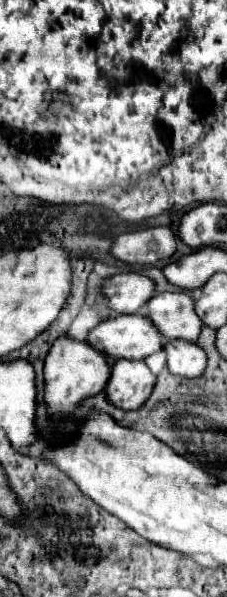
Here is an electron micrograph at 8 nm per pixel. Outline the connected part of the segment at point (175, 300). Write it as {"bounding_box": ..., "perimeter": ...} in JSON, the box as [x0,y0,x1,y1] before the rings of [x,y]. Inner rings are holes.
{"bounding_box":[147,292,203,342],"perimeter":[[[163,292],[147,302],[149,316],[165,338],[197,342],[203,320],[195,312],[195,298],[185,292]]]}

